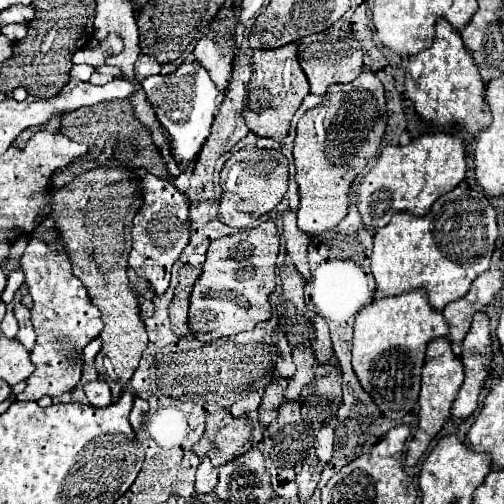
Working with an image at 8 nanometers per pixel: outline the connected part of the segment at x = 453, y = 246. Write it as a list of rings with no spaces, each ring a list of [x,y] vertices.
[[[462,182],[456,190],[438,198],[426,216],[400,212],[386,228],[376,230],[370,256],[376,288],[382,296],[424,288],[430,306],[442,312],[446,304],[466,296],[476,276],[488,270],[496,238],[498,226],[492,204]]]

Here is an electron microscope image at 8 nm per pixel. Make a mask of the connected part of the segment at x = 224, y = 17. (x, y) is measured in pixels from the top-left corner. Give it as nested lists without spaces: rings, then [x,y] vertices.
[[[220,10],[218,18],[210,24],[210,32],[196,44],[194,56],[202,68],[210,72],[212,82],[220,92],[228,92],[234,68],[236,48],[236,16],[234,10]]]

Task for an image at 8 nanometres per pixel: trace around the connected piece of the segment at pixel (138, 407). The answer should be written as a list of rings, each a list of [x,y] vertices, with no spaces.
[[[136,396],[136,398],[134,398],[134,408],[132,408],[132,412],[130,412],[130,424],[132,424],[132,428],[134,428],[136,432],[140,432],[146,414],[148,414],[148,402],[146,402],[144,398]]]

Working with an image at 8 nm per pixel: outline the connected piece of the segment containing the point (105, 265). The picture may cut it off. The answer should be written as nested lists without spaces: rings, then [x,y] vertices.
[[[96,168],[70,184],[52,192],[52,214],[62,244],[70,250],[68,256],[74,264],[74,276],[78,276],[88,288],[90,300],[102,312],[104,330],[100,332],[102,350],[96,356],[98,374],[110,384],[112,396],[122,394],[124,384],[138,368],[138,360],[148,346],[148,334],[140,318],[138,294],[130,288],[126,276],[128,254],[132,248],[132,220],[134,212],[142,206],[142,192],[134,184],[134,172],[130,168]]]

